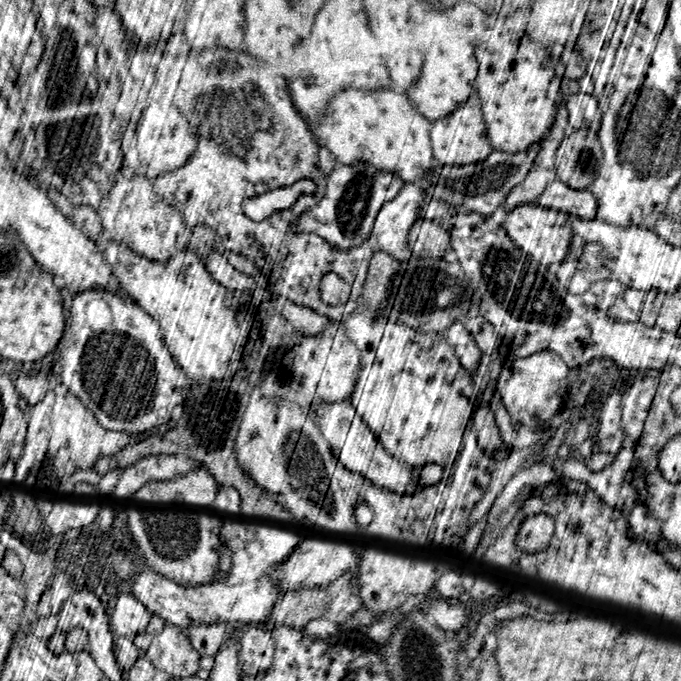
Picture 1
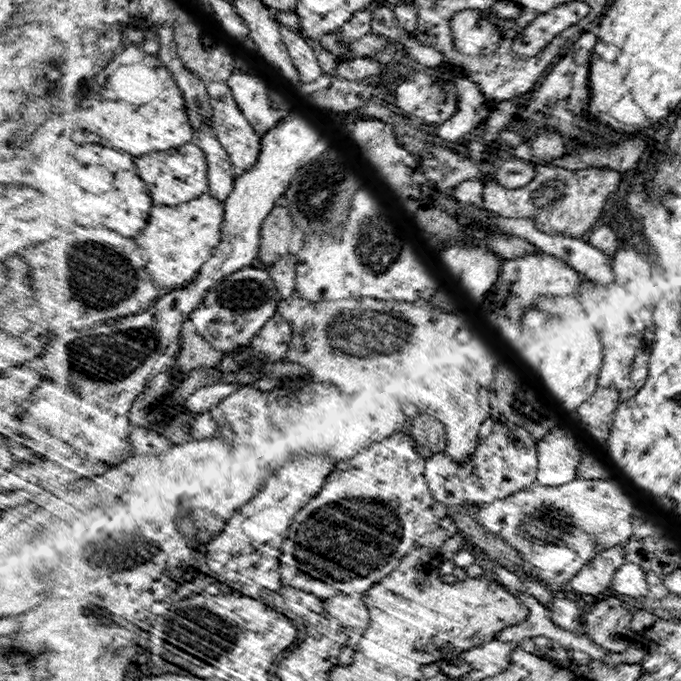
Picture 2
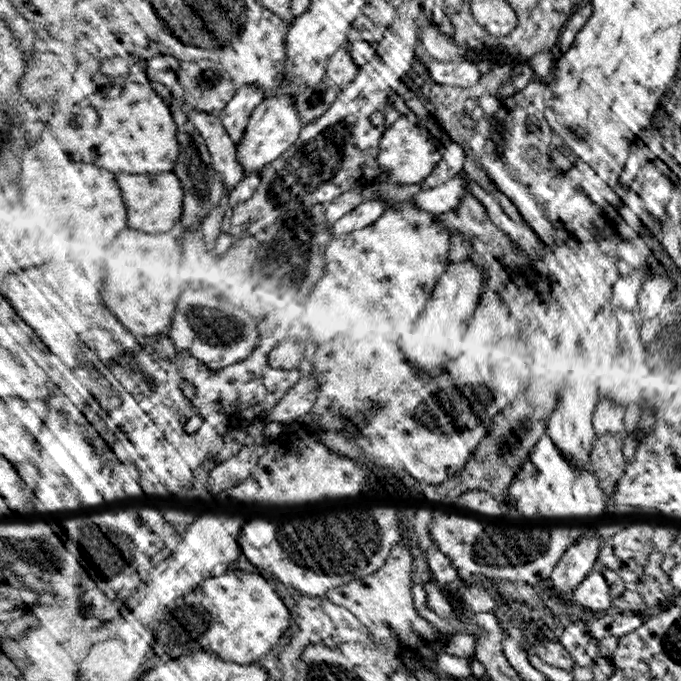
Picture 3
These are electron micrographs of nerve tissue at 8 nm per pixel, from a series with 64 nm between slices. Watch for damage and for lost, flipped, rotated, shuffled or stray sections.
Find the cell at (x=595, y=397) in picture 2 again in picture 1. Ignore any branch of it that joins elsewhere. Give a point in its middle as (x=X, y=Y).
(x=296, y=609)

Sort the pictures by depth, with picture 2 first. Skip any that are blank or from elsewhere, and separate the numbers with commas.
2, 3, 1

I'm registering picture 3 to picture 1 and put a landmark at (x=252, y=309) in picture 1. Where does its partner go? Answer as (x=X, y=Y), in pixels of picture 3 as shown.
(x=288, y=439)

